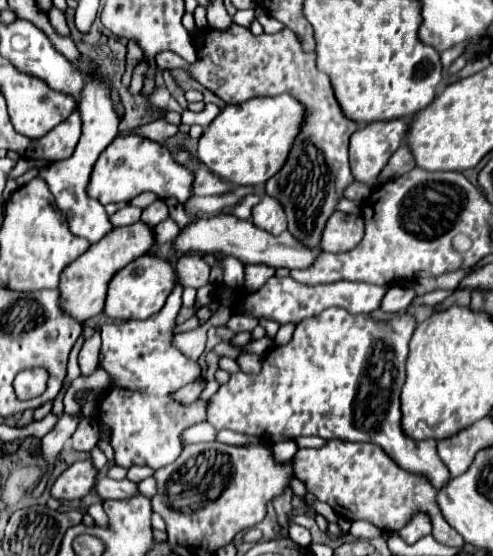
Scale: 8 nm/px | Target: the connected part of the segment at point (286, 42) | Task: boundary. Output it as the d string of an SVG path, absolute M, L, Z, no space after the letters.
M231 24L227 32L205 30L203 34L197 34L195 46L199 52L199 60L195 64L189 66L173 52L161 52L157 56L159 68L187 68L193 78L227 104L241 104L255 96L289 94L305 108L305 122L301 124L291 152L283 168L265 182L265 192L283 206L289 232L303 246L321 250L325 224L335 212L337 202L343 198L343 190L355 180L349 168L347 146L357 124L343 116L327 74L315 68L315 54L305 54L297 36L287 28L276 34L253 36L249 28L239 24Z

